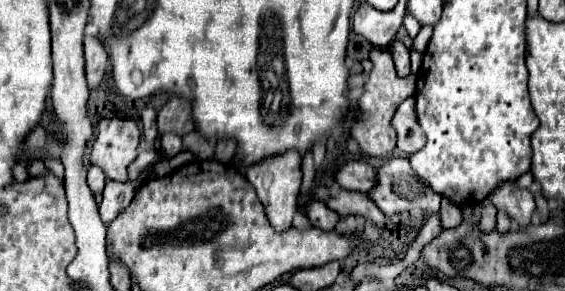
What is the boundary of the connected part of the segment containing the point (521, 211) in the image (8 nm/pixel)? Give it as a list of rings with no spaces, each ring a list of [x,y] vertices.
[[[503,182],[499,188],[495,188],[491,196],[495,200],[493,204],[505,210],[509,218],[515,220],[515,224],[519,226],[531,224],[531,216],[535,210],[535,198],[529,190],[521,190],[513,182]]]

